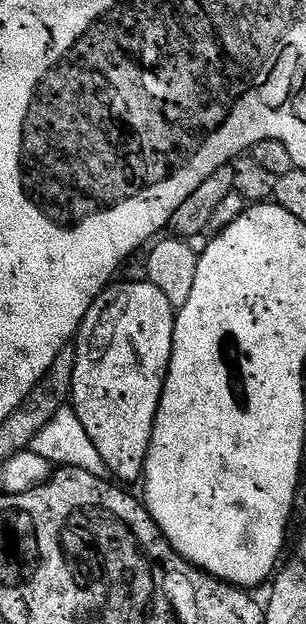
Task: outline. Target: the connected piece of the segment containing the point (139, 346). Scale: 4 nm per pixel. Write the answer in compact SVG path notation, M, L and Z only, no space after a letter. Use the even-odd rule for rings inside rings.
M145 280L131 284L122 282L119 288L111 287L109 291L98 297L94 305L88 310L88 314L82 320L82 326L78 329L76 337L76 349L78 357L76 358L74 385L71 388L72 407L74 413L80 418L80 422L84 426L84 430L88 430L88 438L92 438L92 446L96 446L96 450L100 450L100 458L104 458L107 473L115 481L121 482L123 485L130 484L133 480L141 481L146 470L146 459L148 458L148 450L152 442L152 434L154 433L154 423L156 422L156 414L160 410L160 402L162 401L162 391L166 385L166 376L170 373L170 359L174 353L174 322L176 319L176 309L170 305L168 298L164 298L156 285Z

